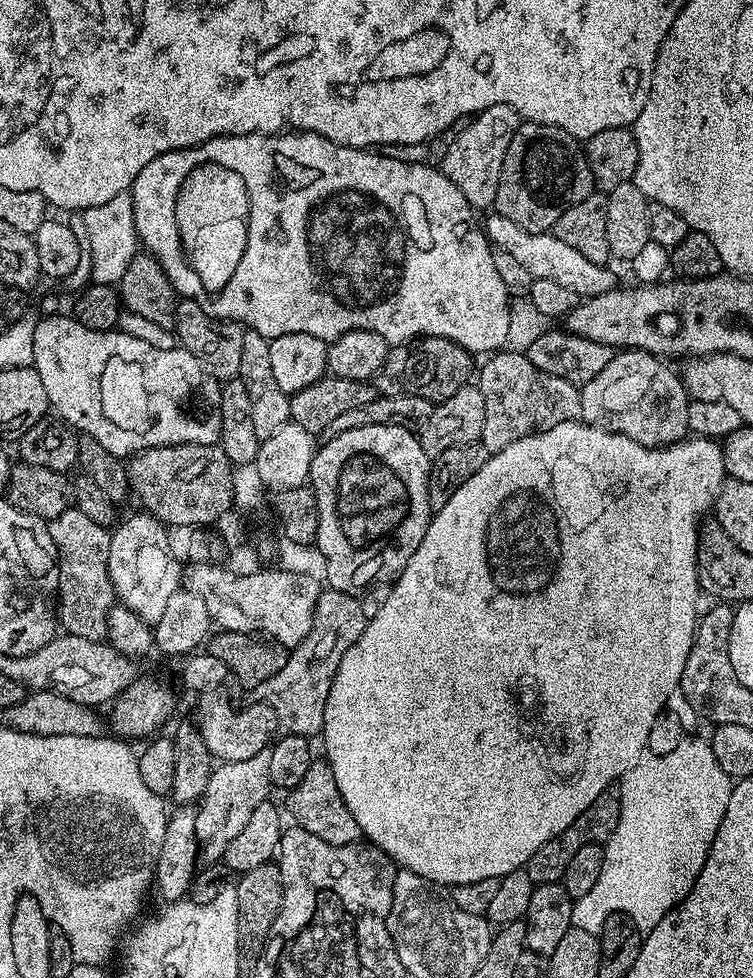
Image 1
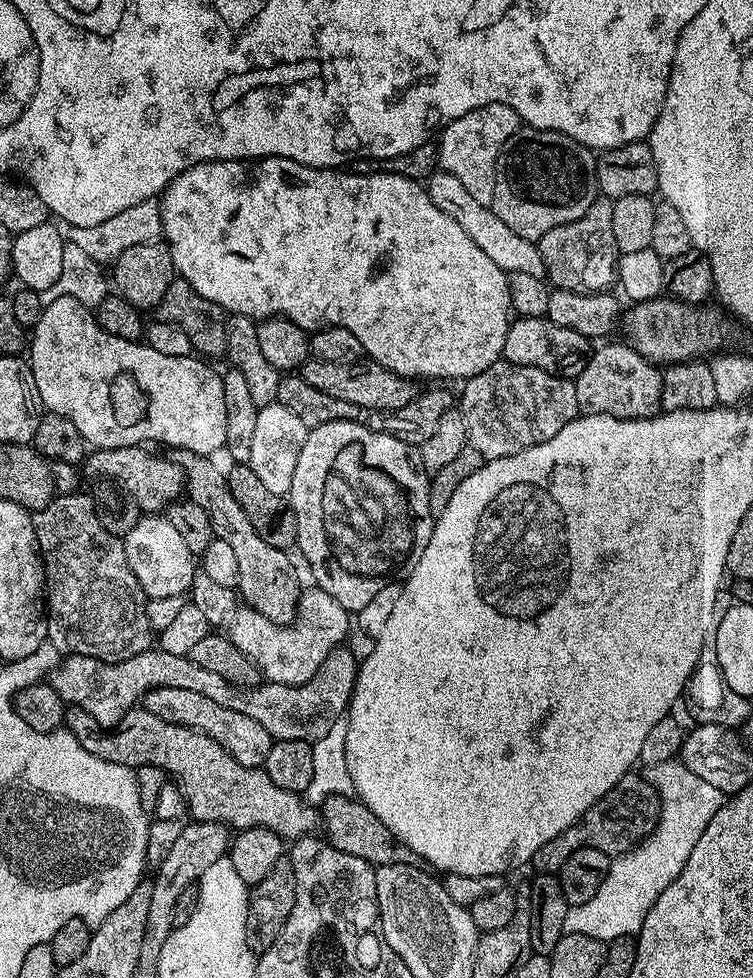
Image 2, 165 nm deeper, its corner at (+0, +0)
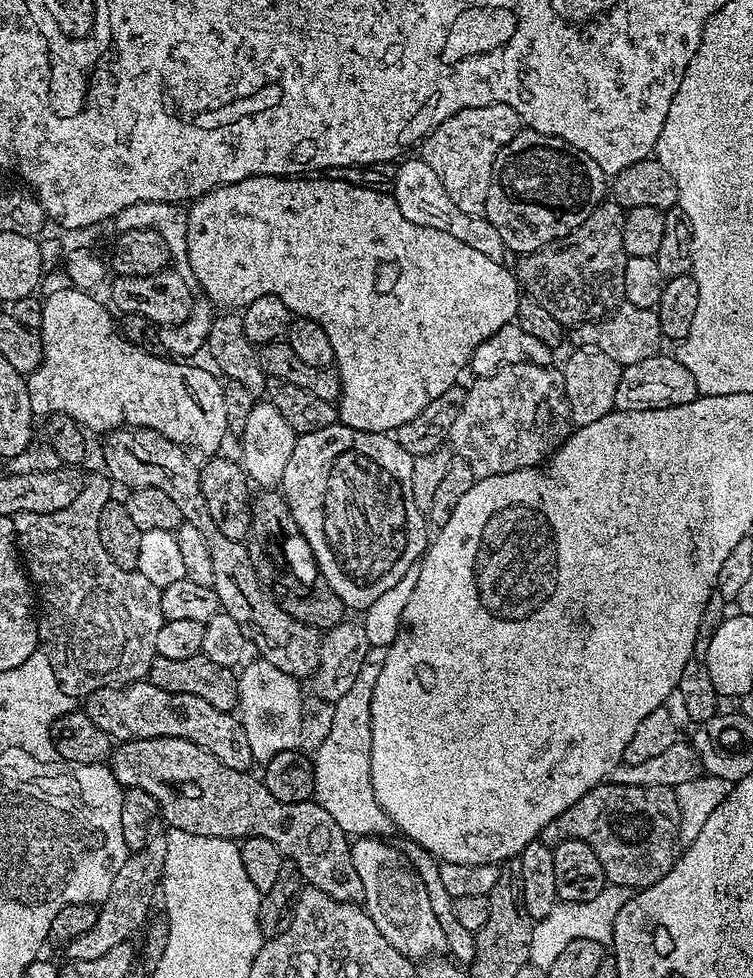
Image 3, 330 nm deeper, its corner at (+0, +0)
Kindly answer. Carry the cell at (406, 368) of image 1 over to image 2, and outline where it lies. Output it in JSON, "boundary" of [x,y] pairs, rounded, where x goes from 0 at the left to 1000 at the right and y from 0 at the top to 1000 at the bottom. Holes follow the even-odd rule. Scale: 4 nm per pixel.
{"boundary":[[[410,366],[398,373],[396,383],[417,399],[428,399],[428,403],[440,403],[444,407],[454,407],[454,411],[470,411],[479,419],[489,421],[522,421],[539,415],[555,403],[546,388],[523,382],[491,367],[479,366],[470,370],[433,370]]]}

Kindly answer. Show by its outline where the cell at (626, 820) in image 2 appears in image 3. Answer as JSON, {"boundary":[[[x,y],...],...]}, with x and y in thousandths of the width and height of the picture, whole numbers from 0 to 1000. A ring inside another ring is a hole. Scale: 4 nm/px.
{"boundary":[[[795,802],[717,851],[717,860],[726,867],[740,867],[745,859],[778,861],[794,873],[809,905],[835,910],[862,908],[890,891],[900,874],[898,863],[904,857],[898,808],[884,804]]]}

